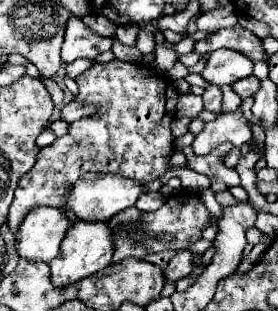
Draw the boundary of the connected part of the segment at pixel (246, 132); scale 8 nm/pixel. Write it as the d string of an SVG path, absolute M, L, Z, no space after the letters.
M241 109L219 113L213 121L205 123L203 131L193 141L195 155L207 155L211 149L215 149L219 143L231 141L235 147L241 147L243 143L249 143L253 137L251 125L247 117L241 113Z

